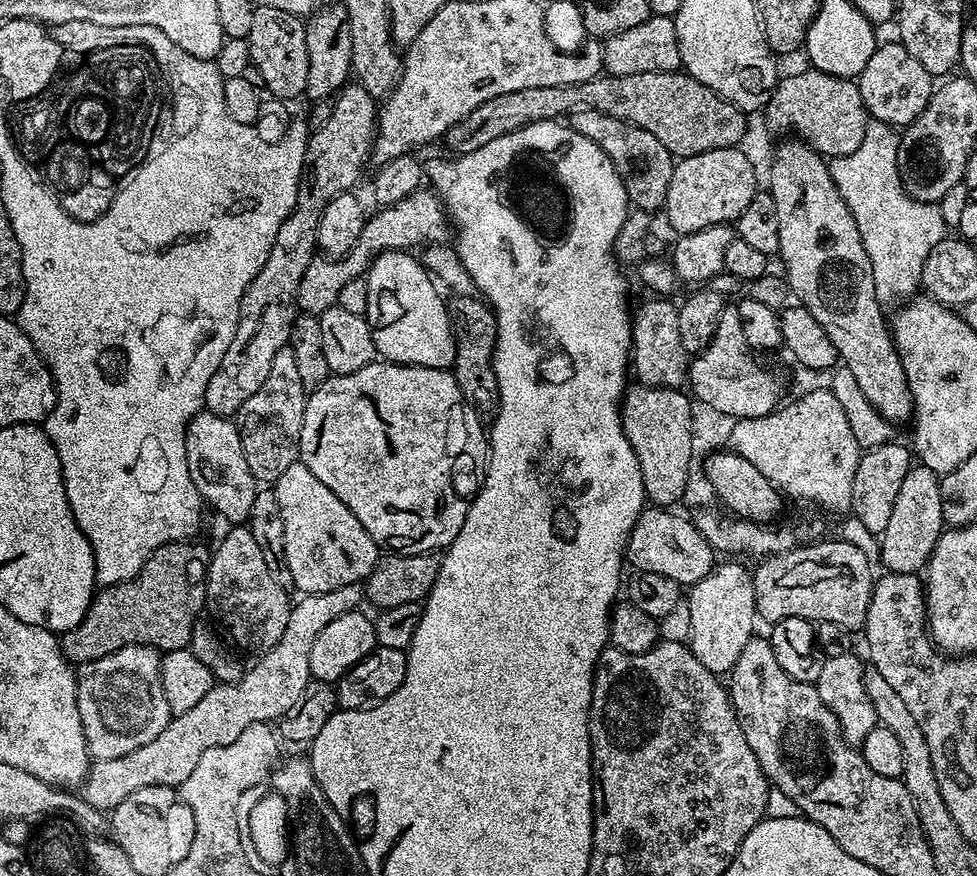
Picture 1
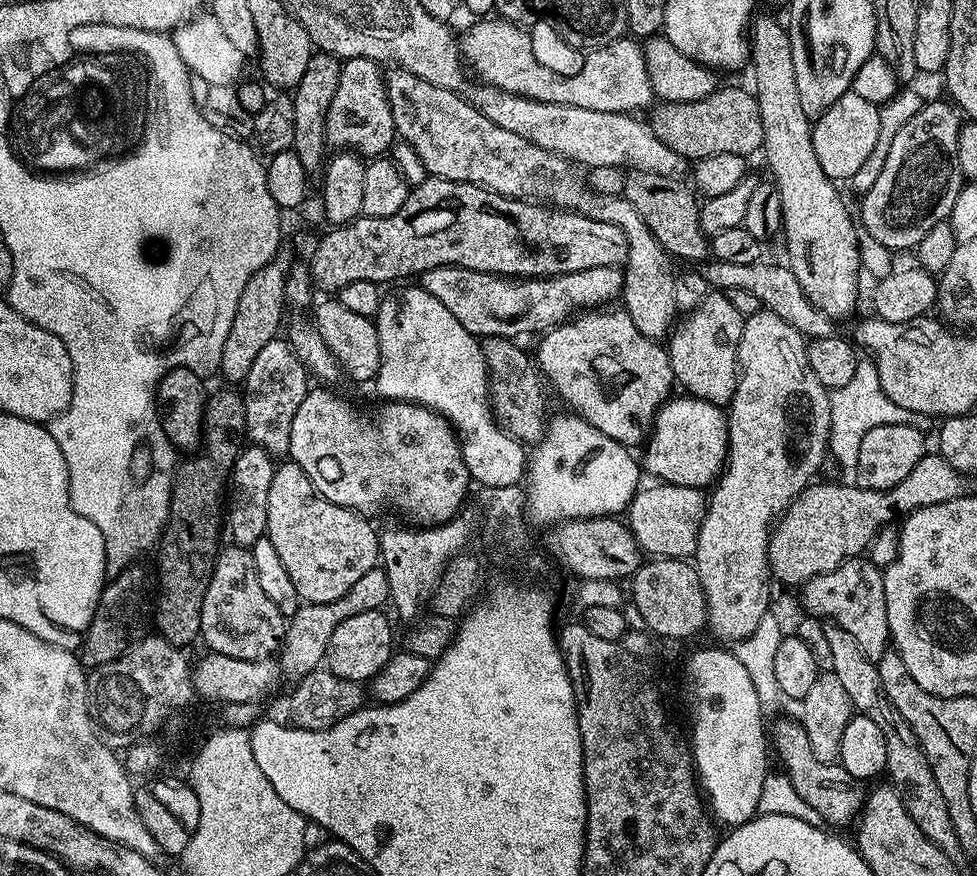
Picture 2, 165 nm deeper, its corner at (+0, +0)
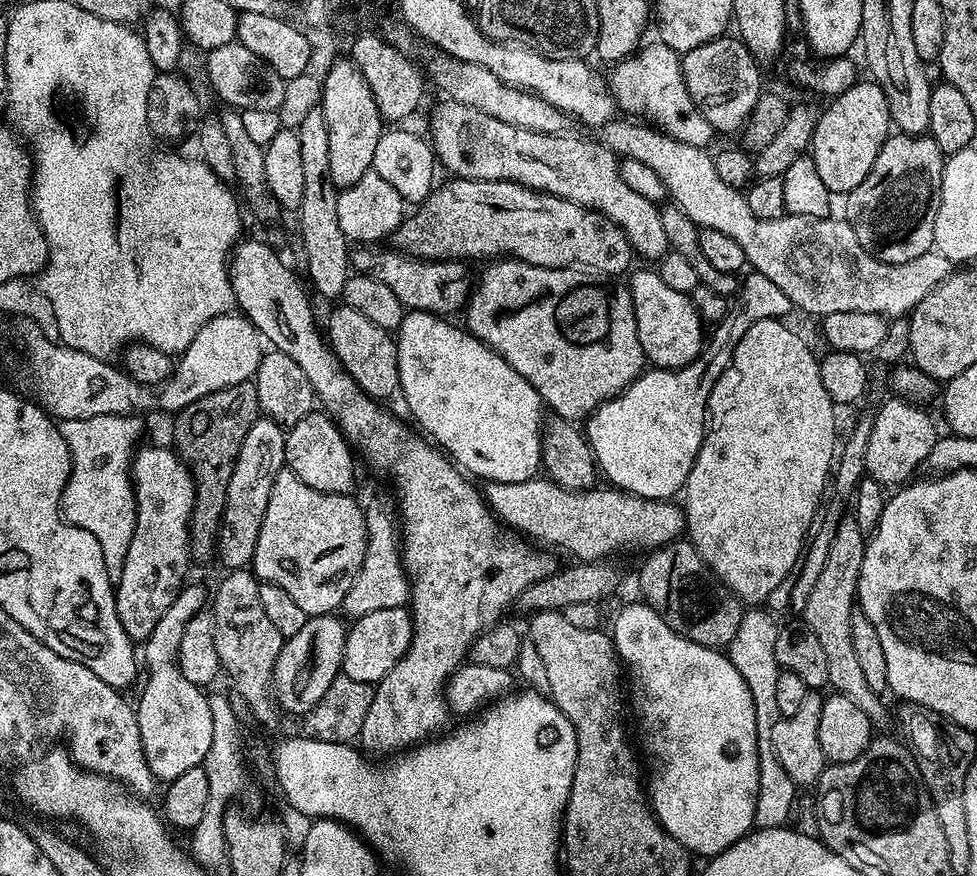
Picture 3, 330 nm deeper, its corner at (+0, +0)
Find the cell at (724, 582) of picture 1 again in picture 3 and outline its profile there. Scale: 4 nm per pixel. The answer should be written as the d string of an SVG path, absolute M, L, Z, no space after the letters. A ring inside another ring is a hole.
M783 319L763 320L754 322L746 334L742 334L742 342L732 355L732 363L720 378L719 384L712 388L710 400L711 415L720 416L716 425L709 427L704 433L704 441L696 455L694 466L686 478L682 489L682 507L684 509L684 523L687 539L698 550L698 554L708 565L713 577L719 583L725 584L738 599L748 606L760 606L763 600L768 600L780 588L784 579L787 581L793 575L798 561L806 548L806 541L810 536L810 529L817 519L822 501L826 496L826 489L830 484L830 473L834 468L834 457L838 452L838 436L836 440L836 412L837 405L833 404L830 394L822 386L820 377L820 362L817 353L808 349L808 344L792 328L784 325Z

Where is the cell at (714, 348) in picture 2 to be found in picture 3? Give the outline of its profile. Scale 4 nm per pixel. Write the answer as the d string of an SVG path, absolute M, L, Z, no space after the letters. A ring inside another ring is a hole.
M644 268L641 272L635 272L627 277L626 283L634 306L634 322L638 326L638 342L642 342L645 361L657 368L670 369L694 362L704 351L706 325L692 305L691 295L666 286L659 271L652 269L651 272Z

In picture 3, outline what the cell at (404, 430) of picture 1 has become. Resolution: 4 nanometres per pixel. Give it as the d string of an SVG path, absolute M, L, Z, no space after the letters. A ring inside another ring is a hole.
M314 410L309 416L302 418L302 422L287 429L284 441L286 442L284 463L287 471L302 478L306 486L323 492L348 494L353 491L352 487L356 484L356 468L352 465L353 453L344 434L323 411Z

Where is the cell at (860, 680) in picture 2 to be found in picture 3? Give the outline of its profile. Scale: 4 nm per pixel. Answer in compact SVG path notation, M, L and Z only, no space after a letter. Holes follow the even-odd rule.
M855 518L841 520L838 530L834 530L834 542L830 542L830 552L826 554L826 566L822 566L822 574L818 574L818 582L814 582L810 598L806 598L802 619L810 626L810 630L814 630L814 635L818 637L818 643L826 654L830 673L829 685L839 695L850 698L850 702L854 702L854 706L858 706L858 710L862 710L866 718L880 722L887 718L888 708L880 701L881 693L870 690L870 685L866 683L866 674L862 670L862 664L858 662L852 637L854 601L865 543L866 533L858 526Z

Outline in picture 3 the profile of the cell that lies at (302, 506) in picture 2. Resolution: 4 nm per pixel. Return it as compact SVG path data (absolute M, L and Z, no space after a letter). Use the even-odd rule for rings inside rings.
M287 470L274 476L250 568L257 580L286 590L308 617L335 613L362 566L368 535L364 508L354 497L314 490Z

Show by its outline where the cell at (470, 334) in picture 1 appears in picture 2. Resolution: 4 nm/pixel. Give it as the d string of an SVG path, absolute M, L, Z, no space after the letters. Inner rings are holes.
M485 336L480 340L480 349L488 367L488 398L500 429L525 446L535 446L544 436L550 419L548 400L544 397L546 384L533 357L529 353L527 356L516 344L519 343L515 339L506 336Z

